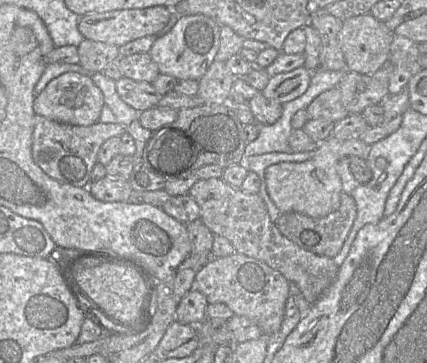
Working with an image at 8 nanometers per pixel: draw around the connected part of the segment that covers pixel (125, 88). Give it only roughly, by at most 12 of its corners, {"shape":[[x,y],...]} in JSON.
{"shape":[[122,76],[119,97],[139,112],[157,107],[162,97],[148,82]]}

